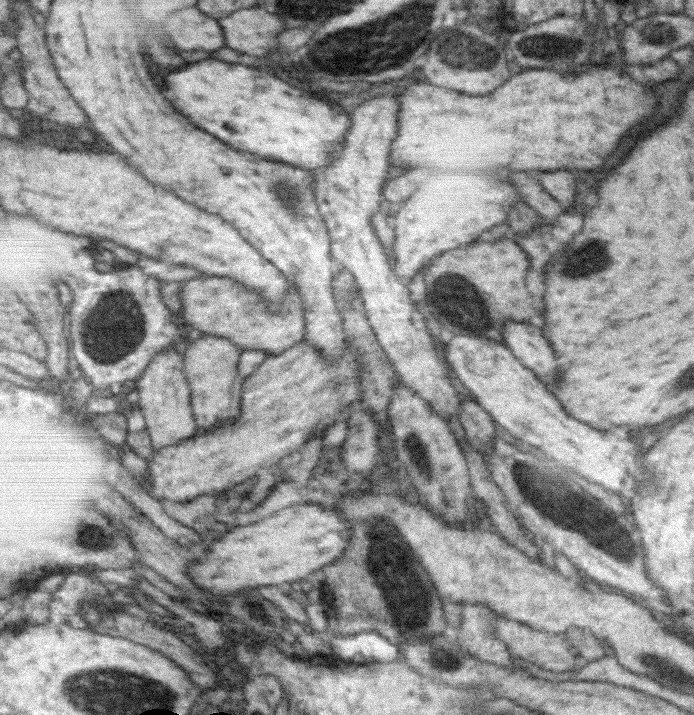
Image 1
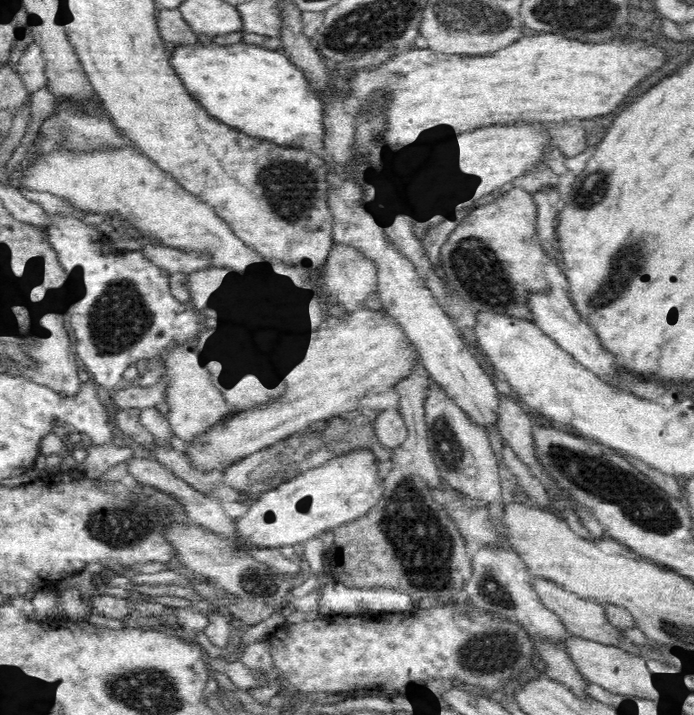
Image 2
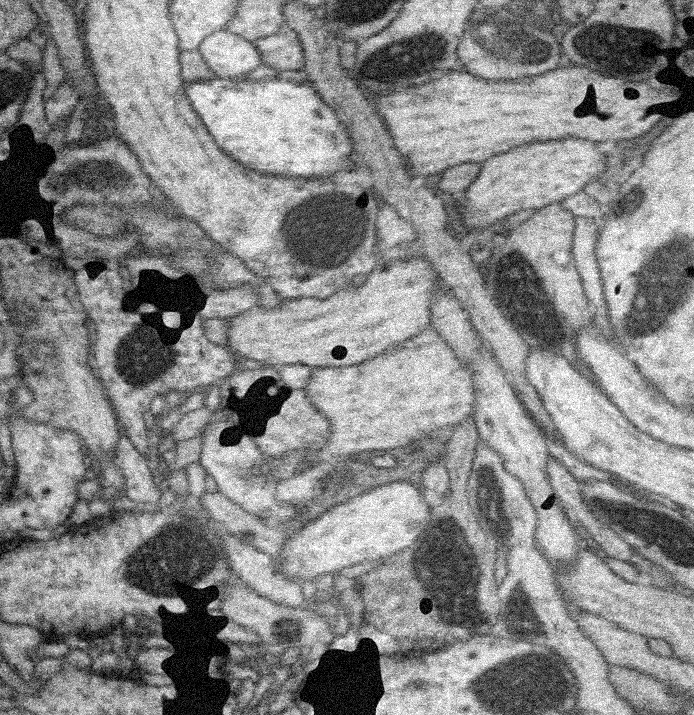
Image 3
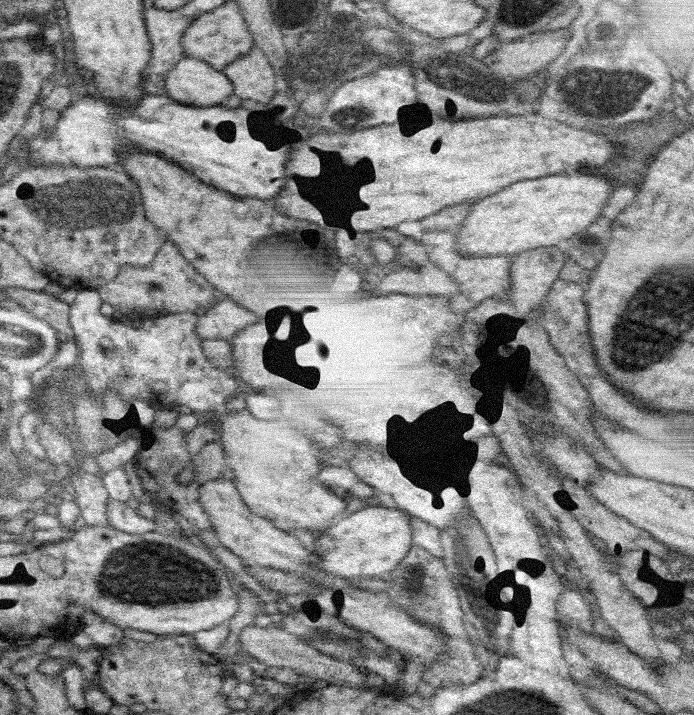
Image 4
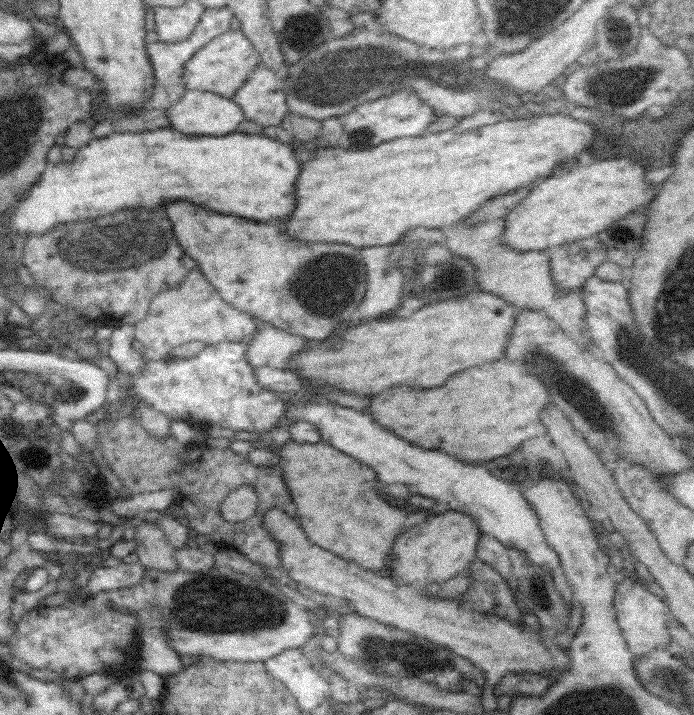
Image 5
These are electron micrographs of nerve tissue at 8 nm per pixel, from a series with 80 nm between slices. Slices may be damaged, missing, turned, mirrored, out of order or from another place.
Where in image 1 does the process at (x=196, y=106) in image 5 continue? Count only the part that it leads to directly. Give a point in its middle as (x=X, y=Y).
(x=192, y=31)

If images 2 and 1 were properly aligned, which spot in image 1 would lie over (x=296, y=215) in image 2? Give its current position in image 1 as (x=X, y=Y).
(x=301, y=225)

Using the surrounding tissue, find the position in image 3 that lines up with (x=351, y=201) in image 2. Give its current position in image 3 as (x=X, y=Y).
(x=393, y=225)

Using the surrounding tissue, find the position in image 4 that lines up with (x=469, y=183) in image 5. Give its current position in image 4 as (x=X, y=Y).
(x=447, y=177)

